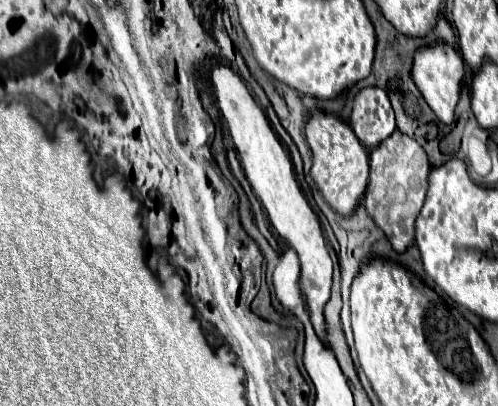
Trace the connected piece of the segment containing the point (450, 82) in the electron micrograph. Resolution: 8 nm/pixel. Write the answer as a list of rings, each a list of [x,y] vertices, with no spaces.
[[[439,41],[433,47],[423,47],[415,53],[415,63],[413,63],[413,81],[417,85],[417,89],[421,91],[423,99],[427,101],[427,105],[433,109],[433,113],[437,115],[437,119],[445,125],[453,123],[453,111],[455,105],[459,101],[459,89],[461,89],[461,79],[465,73],[465,63],[461,59],[461,55],[447,43]]]

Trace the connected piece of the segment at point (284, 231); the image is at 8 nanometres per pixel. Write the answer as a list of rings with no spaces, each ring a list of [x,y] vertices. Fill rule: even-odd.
[[[227,65],[215,67],[211,73],[211,79],[215,85],[219,109],[227,121],[227,127],[229,127],[229,133],[233,137],[233,143],[235,143],[235,149],[239,153],[245,175],[247,175],[253,191],[255,191],[255,195],[259,197],[261,205],[265,207],[267,217],[269,217],[271,225],[275,227],[275,231],[279,233],[279,237],[291,249],[295,249],[295,253],[299,255],[301,289],[303,289],[305,299],[307,299],[311,323],[313,323],[317,337],[327,345],[327,331],[325,331],[327,327],[325,327],[325,317],[323,317],[323,307],[329,301],[329,293],[331,293],[333,263],[331,263],[331,257],[329,257],[329,251],[327,251],[327,245],[325,245],[325,239],[321,233],[319,219],[299,189],[299,183],[297,183],[295,173],[293,173],[293,163],[291,163],[285,147],[277,139],[265,113],[261,111],[261,107],[251,97],[243,79]]]

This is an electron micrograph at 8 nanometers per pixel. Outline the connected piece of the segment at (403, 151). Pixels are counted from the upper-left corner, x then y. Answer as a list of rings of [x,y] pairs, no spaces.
[[[395,131],[369,153],[369,167],[371,175],[365,191],[365,209],[371,219],[383,229],[391,247],[397,253],[403,253],[415,237],[415,219],[425,201],[427,175],[431,165],[423,147],[415,139]]]

